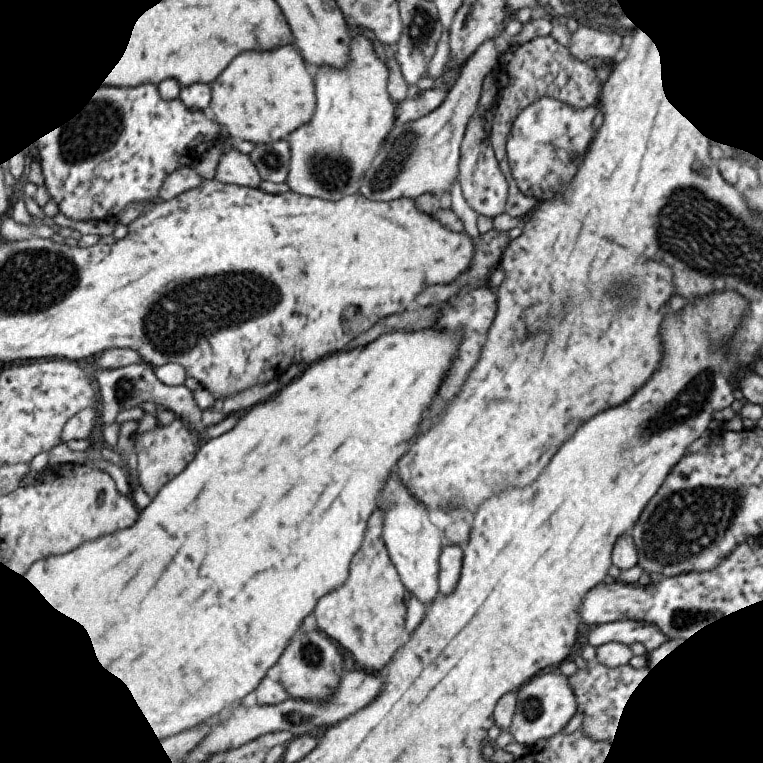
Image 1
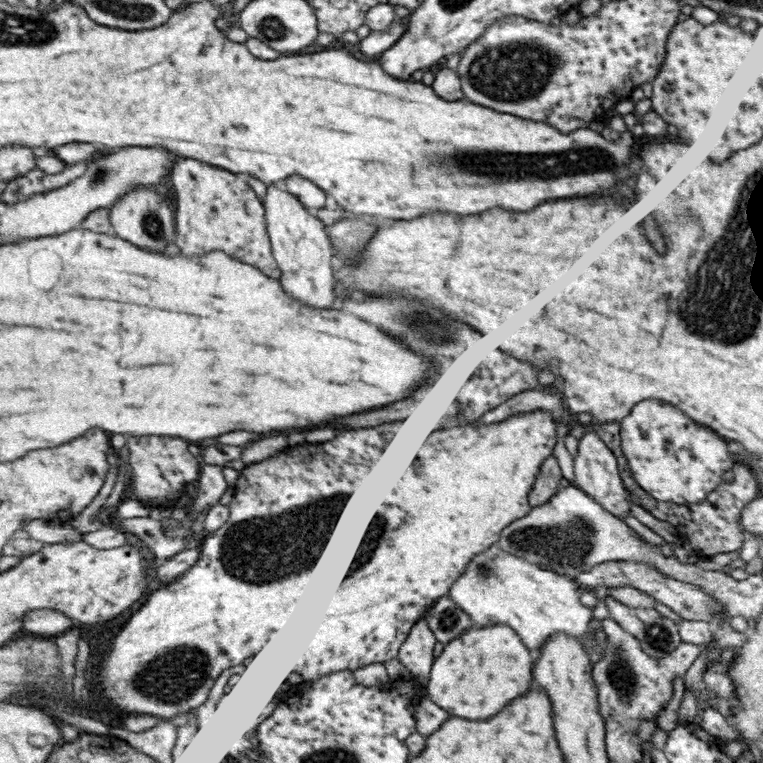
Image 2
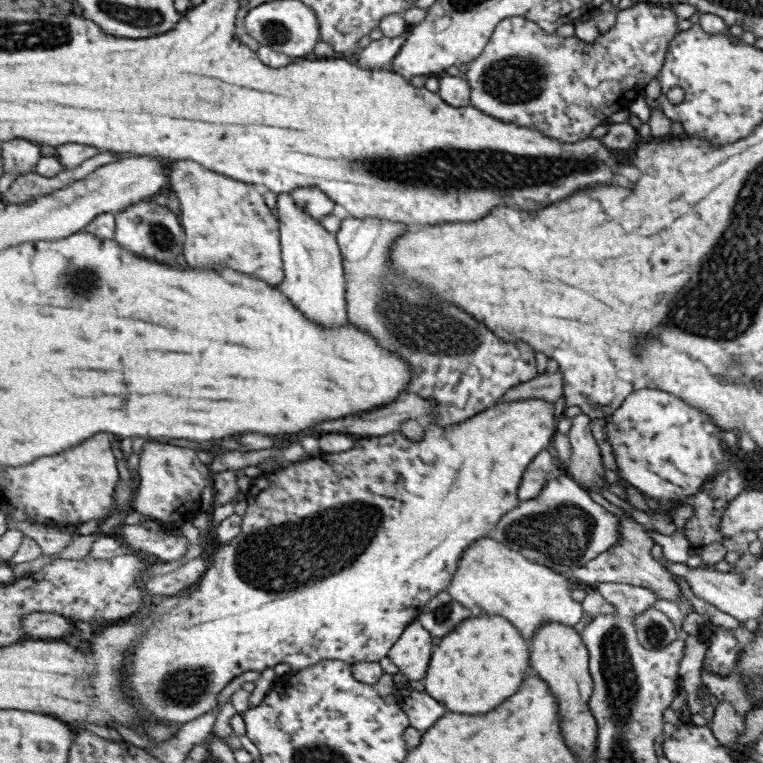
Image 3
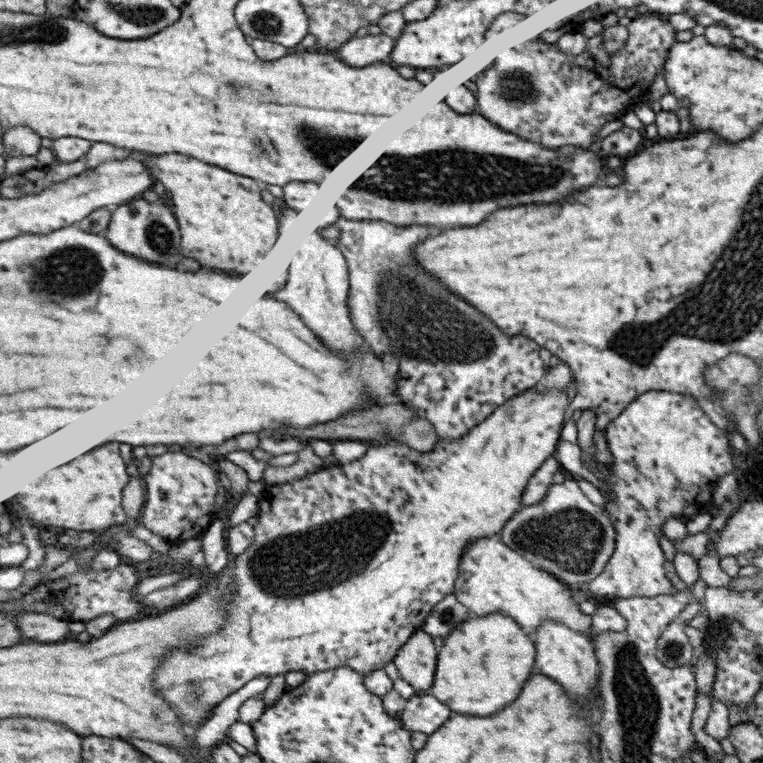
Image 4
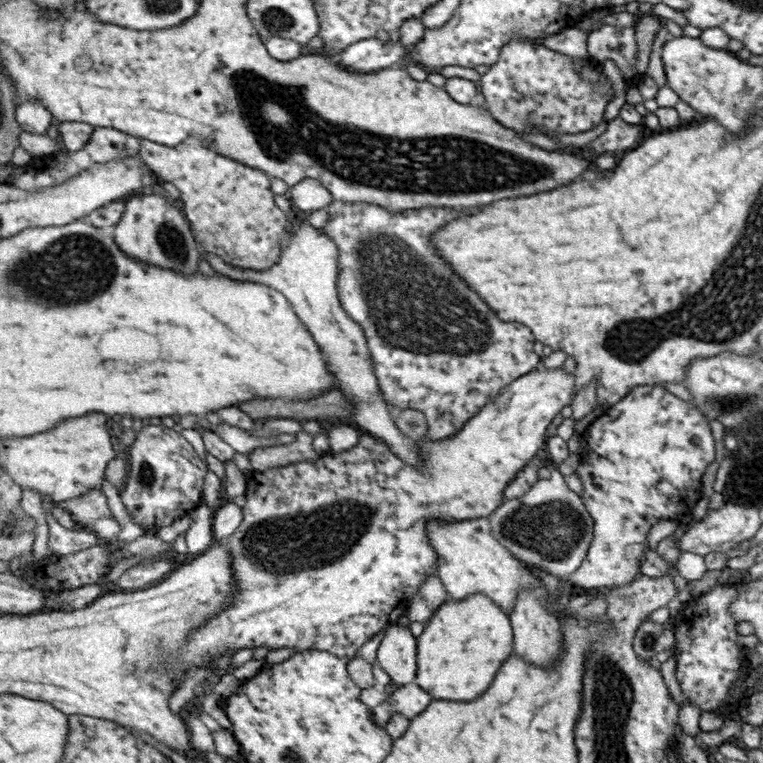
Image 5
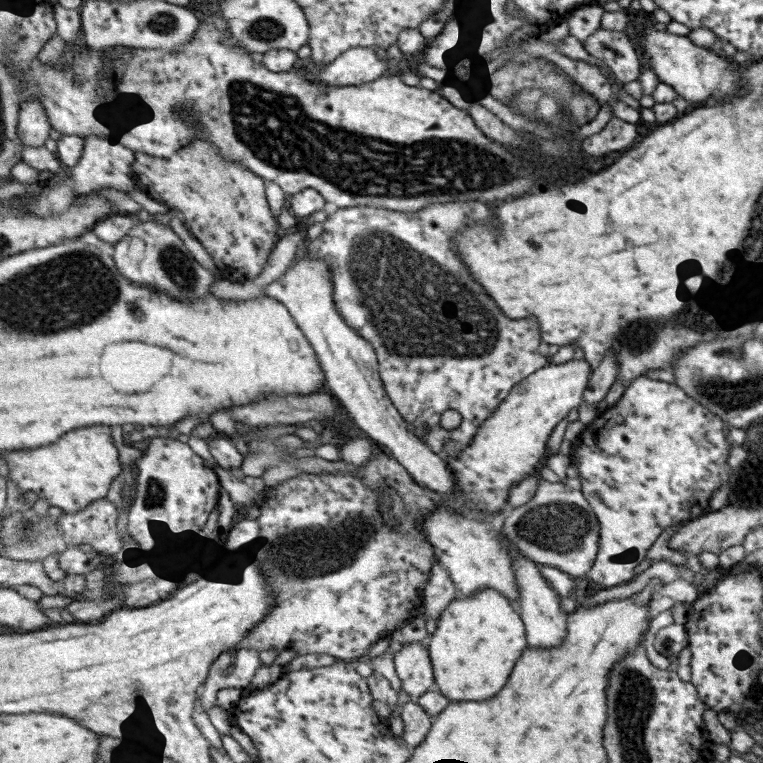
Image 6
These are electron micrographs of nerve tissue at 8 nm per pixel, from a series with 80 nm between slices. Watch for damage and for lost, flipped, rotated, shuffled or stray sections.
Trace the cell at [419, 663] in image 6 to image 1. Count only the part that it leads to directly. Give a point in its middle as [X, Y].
[237, 167]

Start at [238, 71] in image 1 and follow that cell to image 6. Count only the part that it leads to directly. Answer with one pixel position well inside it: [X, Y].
[479, 638]

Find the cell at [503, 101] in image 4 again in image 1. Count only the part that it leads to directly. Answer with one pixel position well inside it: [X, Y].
[728, 486]

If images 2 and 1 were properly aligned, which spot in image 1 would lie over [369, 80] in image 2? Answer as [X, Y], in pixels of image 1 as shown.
[569, 609]

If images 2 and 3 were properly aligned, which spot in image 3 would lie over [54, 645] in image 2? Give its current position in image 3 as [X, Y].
[63, 652]

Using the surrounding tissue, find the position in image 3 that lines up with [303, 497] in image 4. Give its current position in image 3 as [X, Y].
[296, 489]

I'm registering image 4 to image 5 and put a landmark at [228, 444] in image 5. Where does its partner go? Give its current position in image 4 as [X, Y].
[243, 465]

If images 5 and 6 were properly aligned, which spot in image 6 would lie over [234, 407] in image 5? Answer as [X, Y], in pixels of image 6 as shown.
[240, 419]

